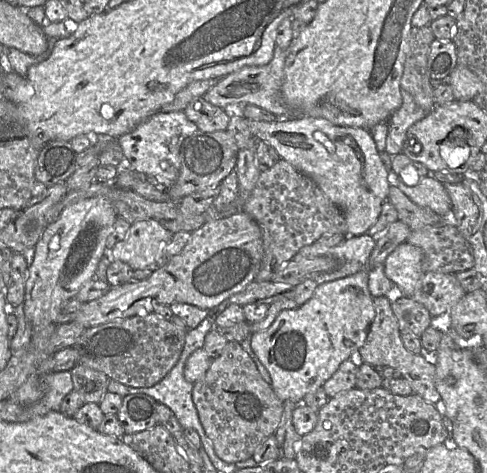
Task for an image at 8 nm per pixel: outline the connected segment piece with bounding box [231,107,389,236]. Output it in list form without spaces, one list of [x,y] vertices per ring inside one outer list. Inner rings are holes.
[[[241,107],[231,110],[243,117],[257,140],[272,145],[279,157],[310,177],[321,191],[343,213],[346,234],[367,233],[387,200],[389,183],[387,169],[376,148],[373,136],[361,127],[338,126],[325,118],[292,116],[266,122],[245,118]]]

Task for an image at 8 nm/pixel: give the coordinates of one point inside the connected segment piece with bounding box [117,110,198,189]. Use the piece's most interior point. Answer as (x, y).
(152, 148)

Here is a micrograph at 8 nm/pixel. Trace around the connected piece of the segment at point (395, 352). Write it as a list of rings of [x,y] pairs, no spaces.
[[[387,296],[375,297],[373,303],[375,318],[370,325],[365,343],[358,349],[362,361],[372,367],[390,366],[395,368],[409,382],[415,394],[440,408],[441,396],[435,387],[436,368],[432,363],[432,354],[425,358],[421,354],[413,354],[405,348],[397,319],[391,308],[391,301]]]

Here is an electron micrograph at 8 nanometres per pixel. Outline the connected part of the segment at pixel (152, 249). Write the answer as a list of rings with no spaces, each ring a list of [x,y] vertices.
[[[155,220],[137,221],[130,225],[123,240],[107,250],[110,262],[120,260],[133,270],[156,269],[158,251],[166,245],[172,233]]]

